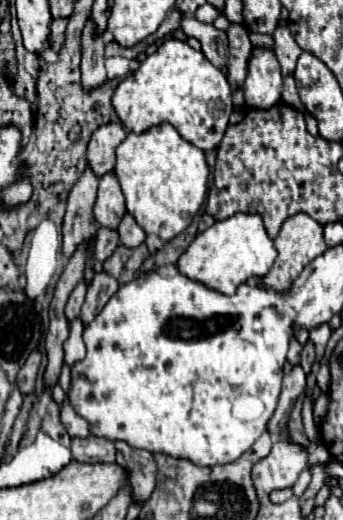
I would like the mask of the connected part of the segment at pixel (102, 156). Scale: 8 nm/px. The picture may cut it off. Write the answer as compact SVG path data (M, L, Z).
M105 124L105 128L97 128L87 146L87 166L93 170L97 178L105 176L115 168L115 148L127 136L127 130L119 124Z

